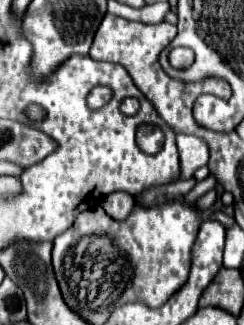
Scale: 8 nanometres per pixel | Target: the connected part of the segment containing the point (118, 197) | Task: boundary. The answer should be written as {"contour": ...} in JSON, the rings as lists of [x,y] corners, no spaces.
{"contour":[[[112,192],[104,198],[104,210],[116,218],[116,220],[124,220],[128,218],[128,214],[132,212],[134,208],[134,196],[132,194],[126,194],[126,192]]]}

